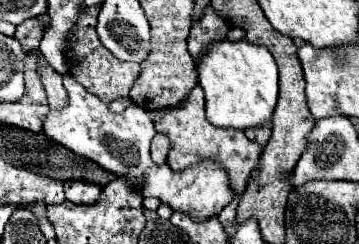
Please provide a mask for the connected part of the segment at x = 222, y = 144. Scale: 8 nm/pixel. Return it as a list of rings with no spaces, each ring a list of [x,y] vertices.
[[[196,86],[184,106],[180,110],[172,110],[172,114],[164,116],[164,122],[154,122],[158,132],[164,132],[170,136],[172,140],[172,150],[168,152],[168,166],[174,172],[182,172],[188,166],[196,166],[202,160],[212,160],[212,162],[220,162],[220,166],[228,172],[230,178],[230,188],[234,192],[242,192],[248,184],[250,172],[258,166],[260,160],[260,146],[256,146],[256,142],[250,142],[244,132],[240,130],[224,130],[224,128],[216,128],[212,126],[206,116],[204,116],[204,92],[200,86]]]

